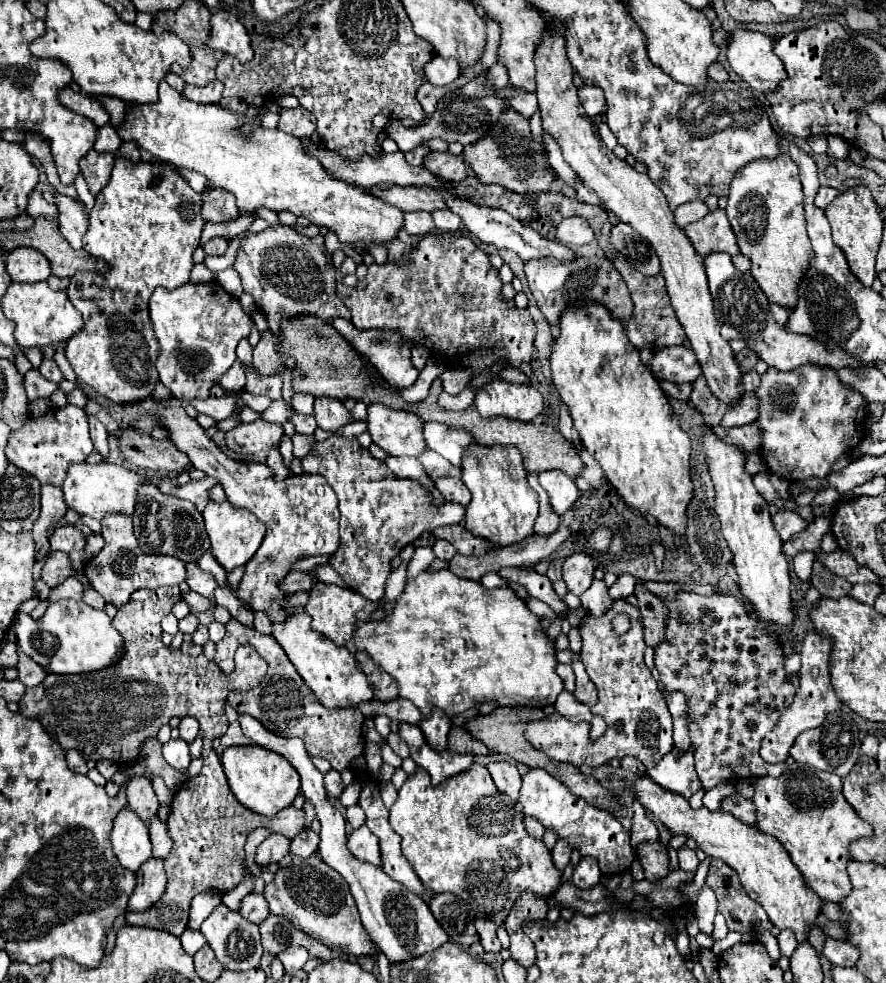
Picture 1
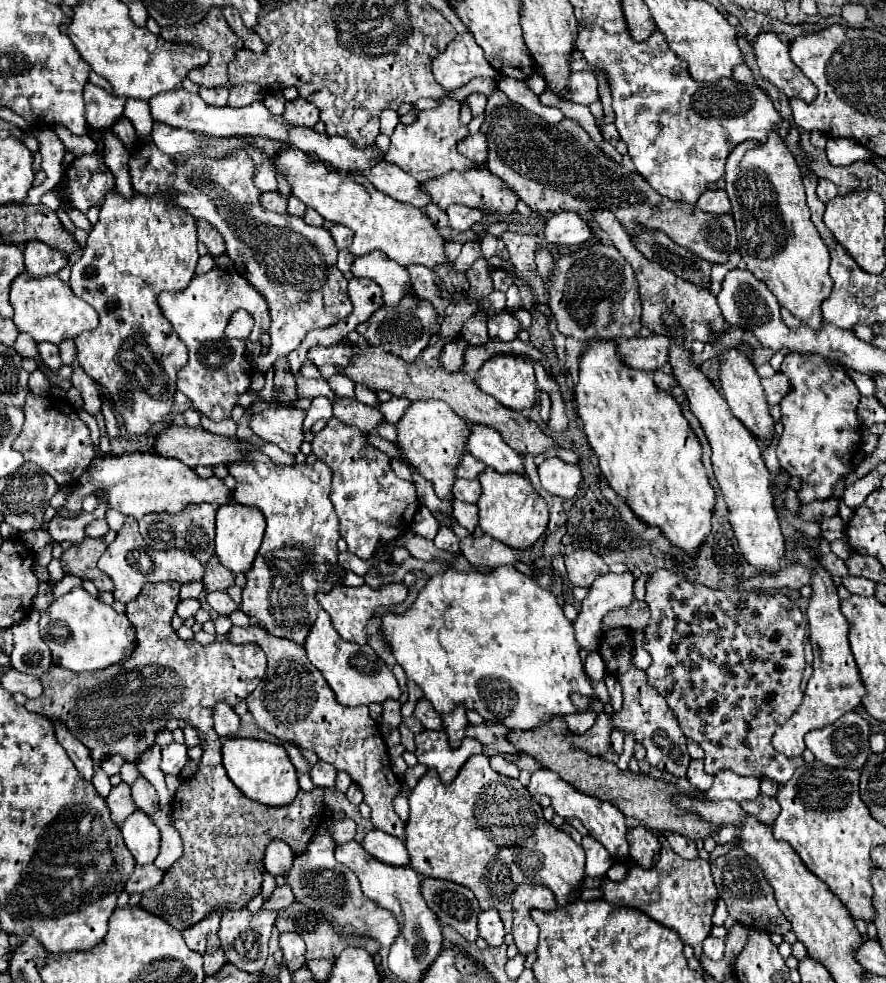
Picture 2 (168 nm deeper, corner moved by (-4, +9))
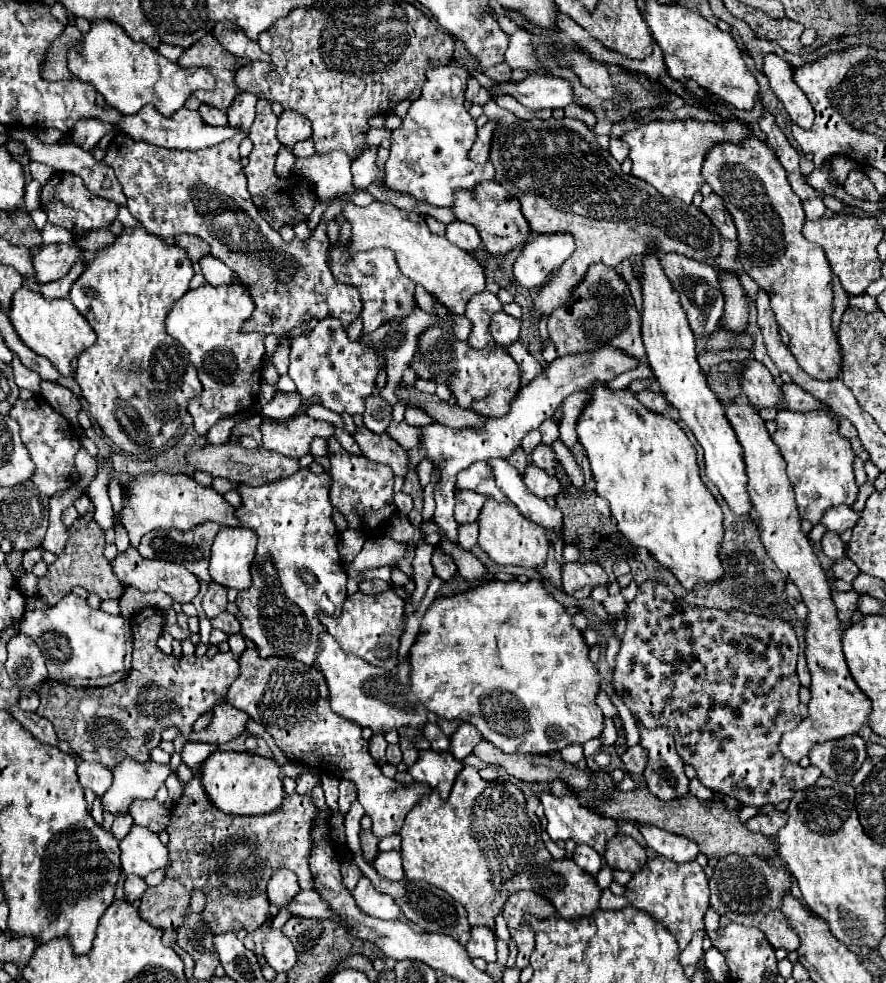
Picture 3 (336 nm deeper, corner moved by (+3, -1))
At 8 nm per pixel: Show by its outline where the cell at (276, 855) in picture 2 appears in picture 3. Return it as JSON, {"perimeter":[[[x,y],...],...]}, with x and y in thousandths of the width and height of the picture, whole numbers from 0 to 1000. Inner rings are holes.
{"perimeter":[[[310,885],[306,891],[306,897],[301,897],[301,909],[304,918],[319,924],[324,918],[337,907],[337,899],[333,893],[333,887],[328,885]]]}

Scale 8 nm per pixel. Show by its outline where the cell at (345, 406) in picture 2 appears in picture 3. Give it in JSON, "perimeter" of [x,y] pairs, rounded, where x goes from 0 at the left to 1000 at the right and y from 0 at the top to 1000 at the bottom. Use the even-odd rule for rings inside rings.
{"perimeter":[[[403,435],[398,442],[401,450],[407,456],[407,462],[421,470],[437,472],[448,484],[457,484],[459,480],[459,460],[437,442],[423,442],[416,435]]]}

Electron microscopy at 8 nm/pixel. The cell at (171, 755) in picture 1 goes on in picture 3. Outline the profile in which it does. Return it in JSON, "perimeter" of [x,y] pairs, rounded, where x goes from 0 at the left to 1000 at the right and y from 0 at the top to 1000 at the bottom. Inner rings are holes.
{"perimeter":[[[141,771],[132,781],[128,781],[128,798],[114,812],[116,824],[123,824],[125,828],[143,826],[150,814],[175,812],[191,787],[191,777],[177,777],[170,773],[159,777],[150,771]]]}

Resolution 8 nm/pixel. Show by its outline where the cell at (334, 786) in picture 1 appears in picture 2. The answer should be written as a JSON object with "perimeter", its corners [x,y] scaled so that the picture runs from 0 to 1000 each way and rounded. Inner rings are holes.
{"perimeter":[[[357,775],[350,783],[350,793],[354,796],[354,800],[363,800],[363,802],[377,802],[377,793],[379,793],[379,783],[375,777],[370,775]]]}

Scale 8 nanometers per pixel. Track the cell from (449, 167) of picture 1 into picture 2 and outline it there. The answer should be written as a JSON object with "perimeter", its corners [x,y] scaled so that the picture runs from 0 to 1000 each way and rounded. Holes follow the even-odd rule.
{"perimeter":[[[537,134],[537,136],[530,136],[526,138],[526,142],[521,146],[517,146],[517,153],[540,165],[540,167],[546,167],[549,165],[549,159],[551,159],[551,149],[549,149],[549,138],[544,134]]]}

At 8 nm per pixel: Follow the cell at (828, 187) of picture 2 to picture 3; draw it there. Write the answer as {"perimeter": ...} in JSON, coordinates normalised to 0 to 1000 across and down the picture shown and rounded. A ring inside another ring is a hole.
{"perimeter":[[[918,199],[913,203],[906,205],[906,214],[909,214],[909,220],[911,224],[922,224],[931,218],[931,208],[929,208],[929,201],[927,199]]]}

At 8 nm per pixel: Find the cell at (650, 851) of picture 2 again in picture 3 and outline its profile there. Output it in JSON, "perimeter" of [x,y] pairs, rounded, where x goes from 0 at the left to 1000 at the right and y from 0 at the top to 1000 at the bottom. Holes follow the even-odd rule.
{"perimeter":[[[696,848],[683,863],[683,875],[690,883],[708,885],[712,889],[721,887],[726,879],[730,879],[730,869],[723,859],[719,859],[712,850]]]}

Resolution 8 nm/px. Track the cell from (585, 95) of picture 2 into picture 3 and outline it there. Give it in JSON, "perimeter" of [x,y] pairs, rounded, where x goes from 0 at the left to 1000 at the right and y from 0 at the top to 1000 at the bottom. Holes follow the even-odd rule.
{"perimeter":[[[595,77],[588,83],[563,83],[554,98],[577,96],[597,112],[626,112],[647,106],[649,96],[644,83],[631,77]]]}

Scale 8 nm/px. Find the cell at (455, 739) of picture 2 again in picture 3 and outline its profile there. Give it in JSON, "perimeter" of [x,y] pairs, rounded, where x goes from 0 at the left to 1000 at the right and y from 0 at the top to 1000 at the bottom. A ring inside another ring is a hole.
{"perimeter":[[[520,737],[511,747],[509,747],[509,759],[507,765],[516,771],[523,773],[525,769],[529,769],[536,761],[536,757],[543,753],[543,747],[538,745],[536,739],[532,737]]]}

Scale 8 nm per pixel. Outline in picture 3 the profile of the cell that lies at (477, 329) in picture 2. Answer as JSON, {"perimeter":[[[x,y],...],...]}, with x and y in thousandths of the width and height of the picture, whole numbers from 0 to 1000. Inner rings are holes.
{"perimeter":[[[426,203],[416,210],[401,210],[398,205],[389,205],[385,220],[392,228],[396,228],[396,242],[387,254],[392,260],[423,252],[444,254],[450,275],[462,285],[475,289],[482,297],[491,299],[495,307],[502,309],[509,317],[525,319],[527,305],[534,299],[547,295],[547,279],[541,267],[532,262],[529,256],[509,248],[505,242],[486,238],[477,220],[450,214],[444,208]]]}

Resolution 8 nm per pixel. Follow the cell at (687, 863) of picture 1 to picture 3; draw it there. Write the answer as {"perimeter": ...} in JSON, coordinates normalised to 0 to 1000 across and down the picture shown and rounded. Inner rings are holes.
{"perimeter":[[[721,840],[721,846],[726,848],[733,863],[751,873],[757,873],[760,877],[778,877],[784,875],[784,871],[789,869],[787,859],[773,850],[751,846],[739,840]]]}

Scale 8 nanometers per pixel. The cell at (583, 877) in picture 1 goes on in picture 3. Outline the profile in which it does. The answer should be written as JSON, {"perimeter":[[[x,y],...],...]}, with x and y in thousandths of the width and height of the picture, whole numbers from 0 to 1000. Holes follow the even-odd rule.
{"perimeter":[[[651,861],[647,867],[647,875],[667,891],[674,891],[674,887],[678,885],[678,871],[667,861]]]}

